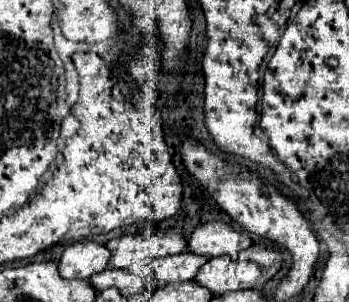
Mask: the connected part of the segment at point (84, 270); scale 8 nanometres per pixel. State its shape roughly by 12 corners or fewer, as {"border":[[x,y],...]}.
{"border":[[96,241],[64,249],[64,279],[90,279],[106,269],[110,251]]}

